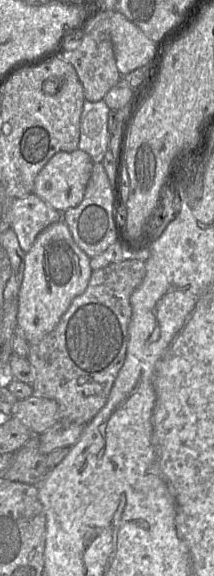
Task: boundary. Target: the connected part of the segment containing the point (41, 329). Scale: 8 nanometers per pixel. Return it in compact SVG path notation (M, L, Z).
M63 220L38 235L33 247L26 253L17 313L17 327L30 344L39 342L55 329L72 301L86 290L92 272L90 258L74 242Z

